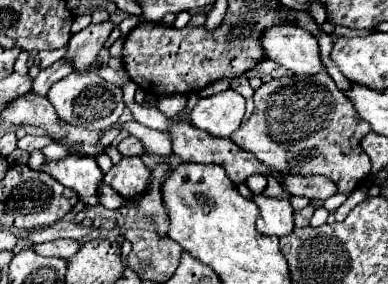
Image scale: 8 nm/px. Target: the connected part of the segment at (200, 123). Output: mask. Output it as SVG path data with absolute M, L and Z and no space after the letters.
M234 90L200 98L190 114L192 124L212 136L228 138L244 118L244 102L246 100Z

